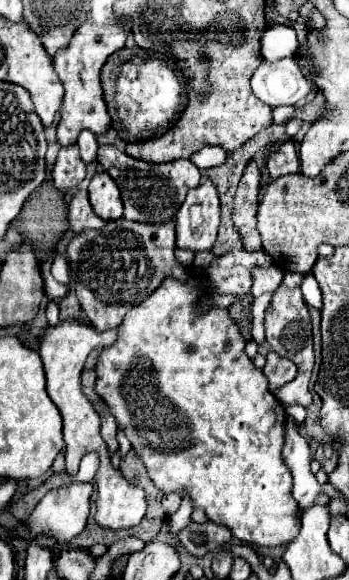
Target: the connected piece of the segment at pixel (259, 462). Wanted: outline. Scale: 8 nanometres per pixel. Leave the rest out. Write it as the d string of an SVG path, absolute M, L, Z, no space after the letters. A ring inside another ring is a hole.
M184 267L190 277L182 281L174 281L174 277L166 277L162 285L140 305L130 309L118 327L118 339L114 345L104 347L102 353L98 355L98 363L94 367L96 371L96 387L94 391L106 401L110 413L114 413L118 427L126 433L126 437L132 443L132 449L136 455L142 459L150 481L162 491L162 493L186 493L192 501L194 509L202 509L210 521L218 525L226 525L234 537L246 543L256 543L256 545L280 545L280 543L290 543L298 531L300 531L300 521L298 521L298 503L292 497L292 473L290 473L284 459L282 459L282 447L284 447L284 425L286 425L286 411L284 407L276 401L276 397L268 389L268 379L266 375L254 367L252 359L246 355L246 339L240 335L238 325L230 319L228 309L212 307L202 313L200 301L212 293L212 287L208 283L208 277L204 273L198 273L194 267ZM252 491L272 491L272 503L264 503L260 497L250 497L254 495Z

